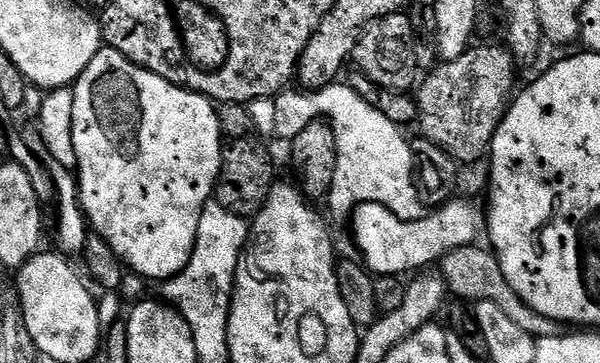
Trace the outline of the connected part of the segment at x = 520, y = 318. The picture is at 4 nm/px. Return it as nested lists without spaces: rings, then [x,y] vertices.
[[[480,245],[453,249],[449,255],[439,260],[439,267],[438,271],[443,278],[444,285],[453,296],[456,294],[457,300],[467,301],[472,305],[482,301],[494,301],[494,305],[498,305],[498,309],[502,309],[502,313],[506,313],[506,317],[514,321],[514,325],[520,326],[525,333],[530,333],[535,340],[561,334],[561,324],[555,323],[550,317],[542,317],[534,309],[527,307],[522,297],[518,297],[518,293],[510,289],[510,281],[506,281],[502,273],[500,260],[491,250],[483,251]]]

